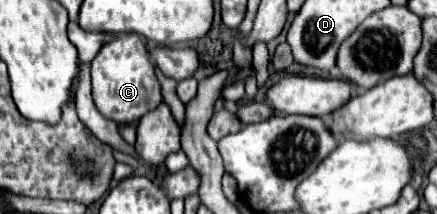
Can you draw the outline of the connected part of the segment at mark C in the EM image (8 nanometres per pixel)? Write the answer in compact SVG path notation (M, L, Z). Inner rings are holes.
M135 33L119 35L115 41L107 43L99 55L91 61L93 77L93 101L99 113L119 125L135 123L145 113L155 109L161 99L161 89L155 77L155 67L151 65L143 39Z

